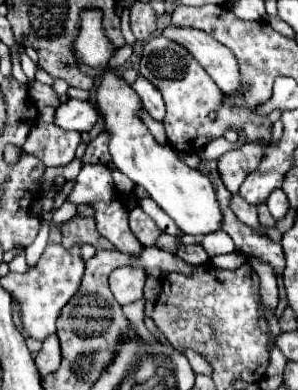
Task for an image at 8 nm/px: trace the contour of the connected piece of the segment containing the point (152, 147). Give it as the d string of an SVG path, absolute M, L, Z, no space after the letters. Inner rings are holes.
M106 71L96 89L96 95L96 105L106 121L106 131L110 133L110 155L116 169L128 175L136 185L142 185L150 199L154 199L184 233L208 235L220 231L222 209L216 201L210 179L198 169L182 163L172 147L156 143L146 125L136 117L136 111L142 107L142 103L138 95L130 91L130 85L116 73Z

